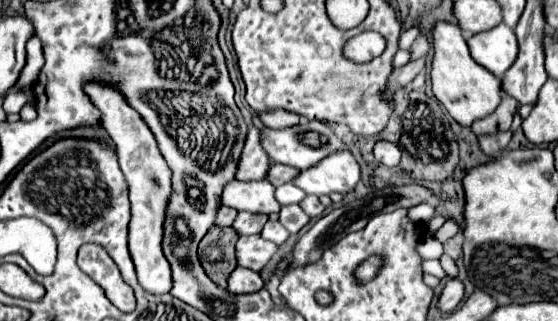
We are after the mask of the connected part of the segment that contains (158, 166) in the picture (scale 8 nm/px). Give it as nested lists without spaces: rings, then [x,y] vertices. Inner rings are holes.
[[[85,84],[85,92],[93,100],[93,104],[101,110],[103,128],[117,146],[119,166],[129,184],[129,200],[131,200],[129,252],[135,262],[137,280],[151,294],[167,294],[171,288],[171,268],[161,252],[161,236],[163,236],[165,206],[171,194],[171,172],[163,156],[159,154],[151,130],[119,92],[103,84]]]

